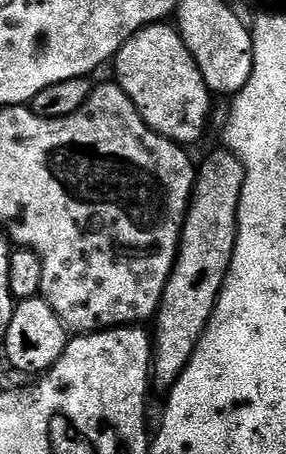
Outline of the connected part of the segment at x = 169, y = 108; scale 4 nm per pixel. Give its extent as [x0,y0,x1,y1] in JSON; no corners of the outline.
[112,23,212,143]

